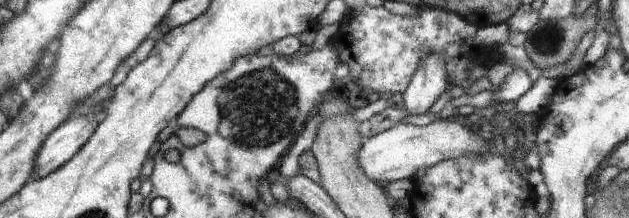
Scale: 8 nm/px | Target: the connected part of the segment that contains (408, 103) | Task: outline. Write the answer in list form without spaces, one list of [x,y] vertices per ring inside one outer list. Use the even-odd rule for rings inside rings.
[[[434,53],[422,61],[420,69],[416,69],[399,105],[410,115],[422,116],[449,86],[444,59],[440,53]]]

